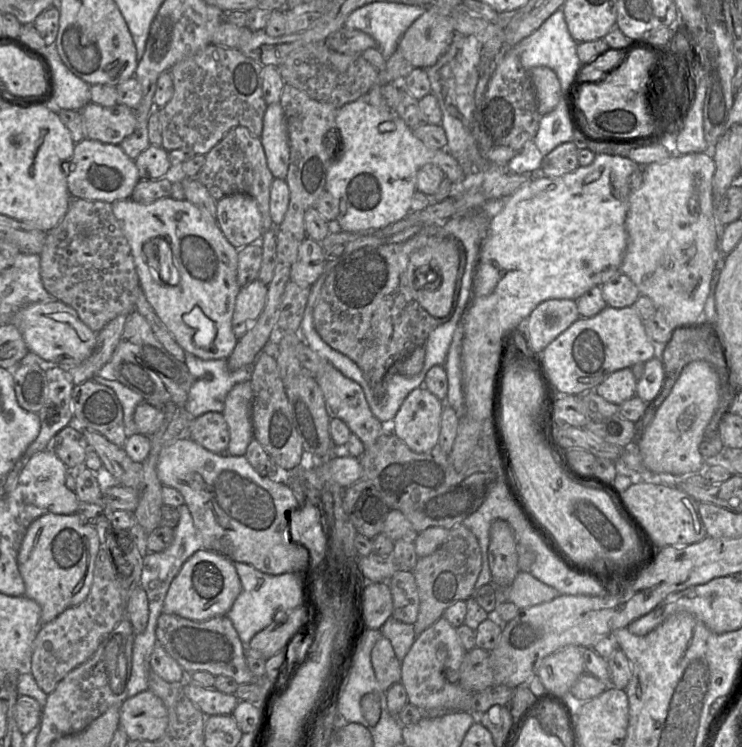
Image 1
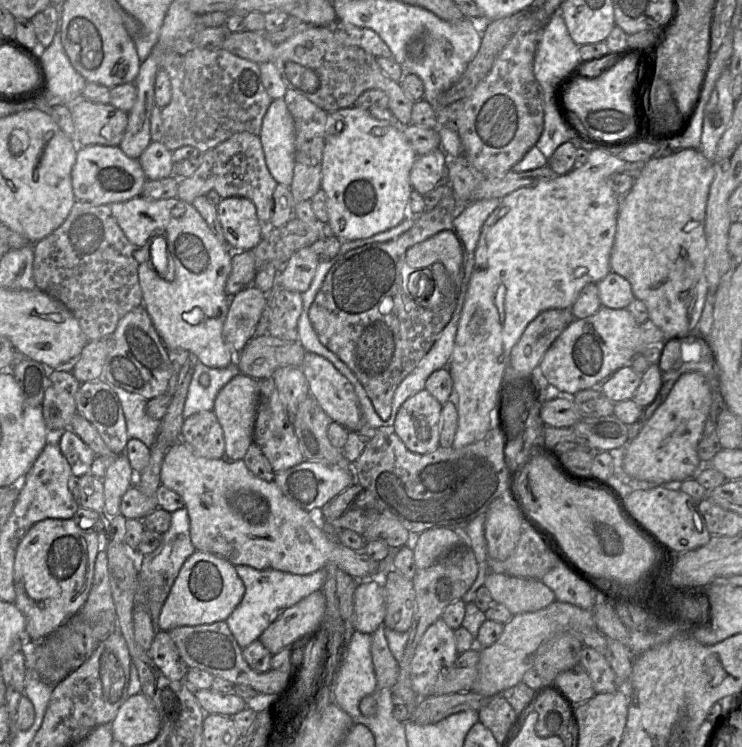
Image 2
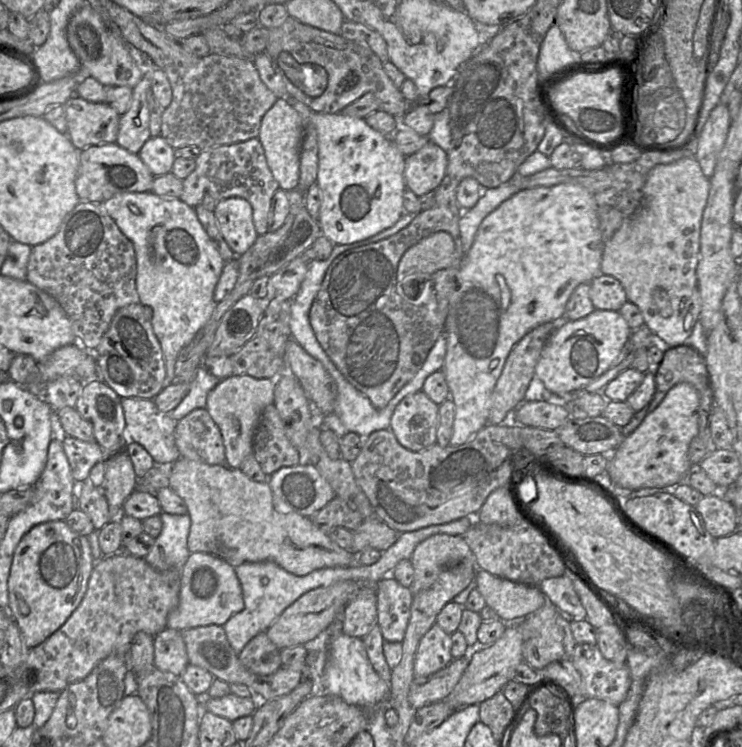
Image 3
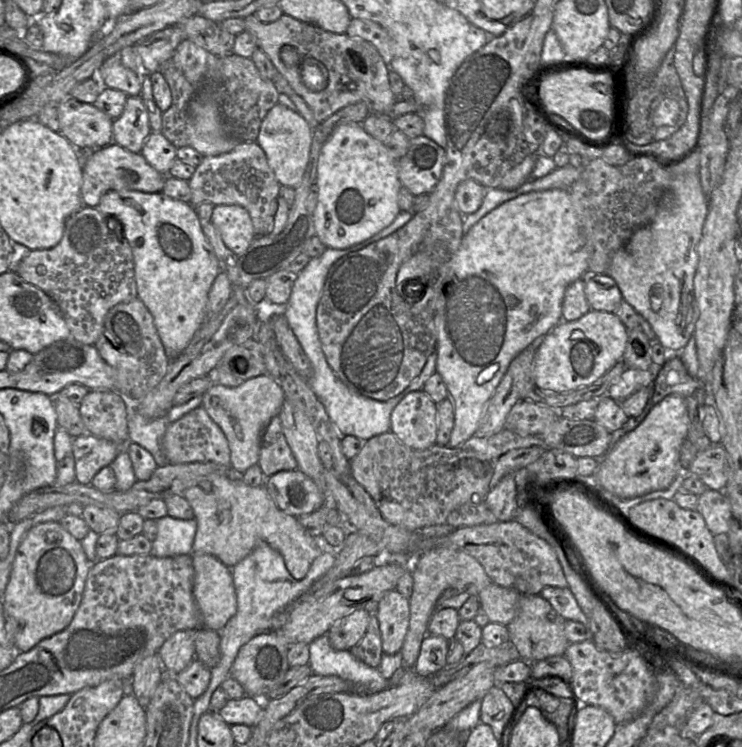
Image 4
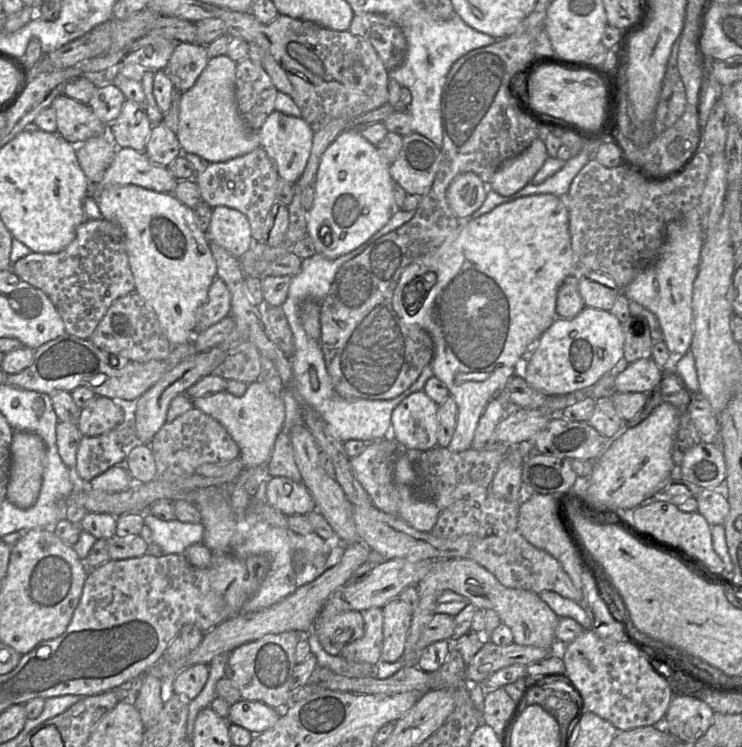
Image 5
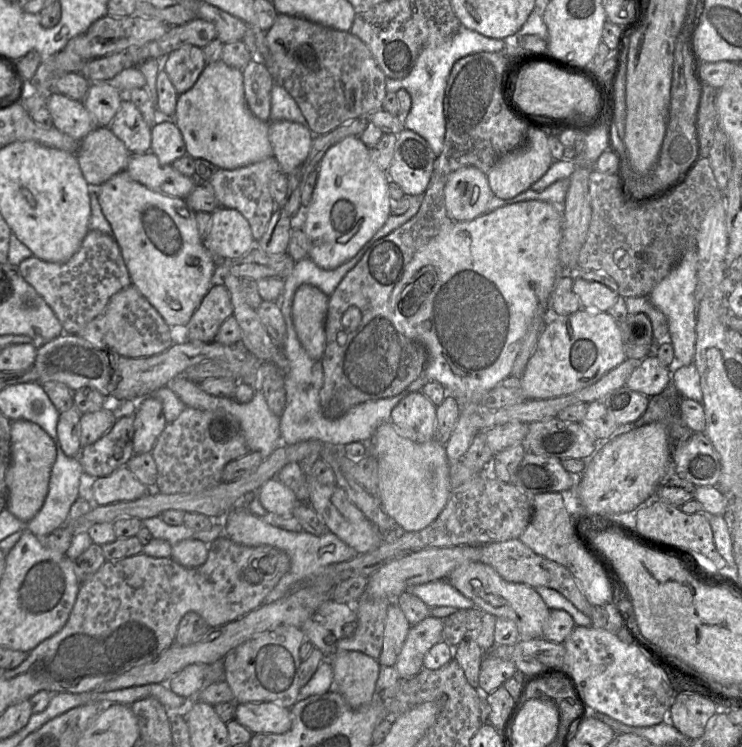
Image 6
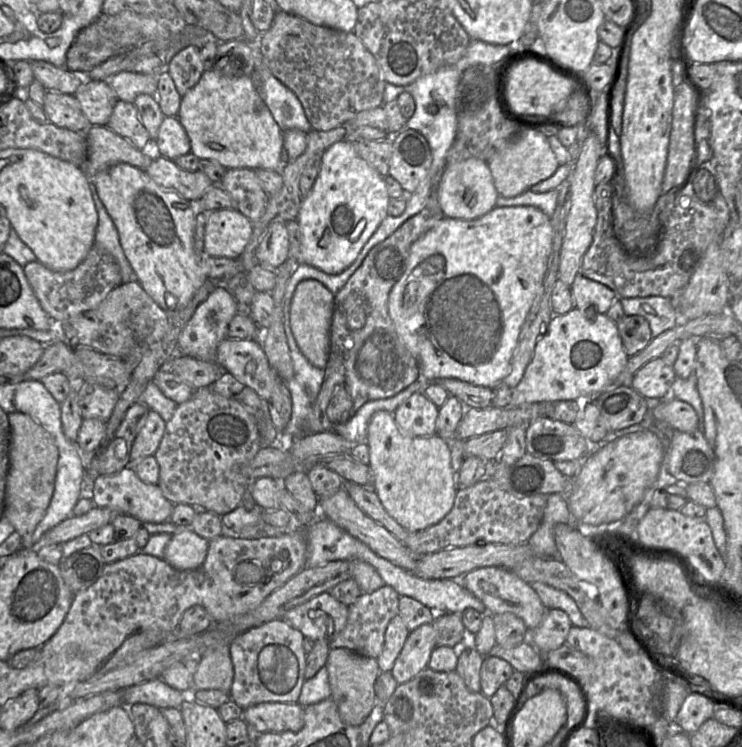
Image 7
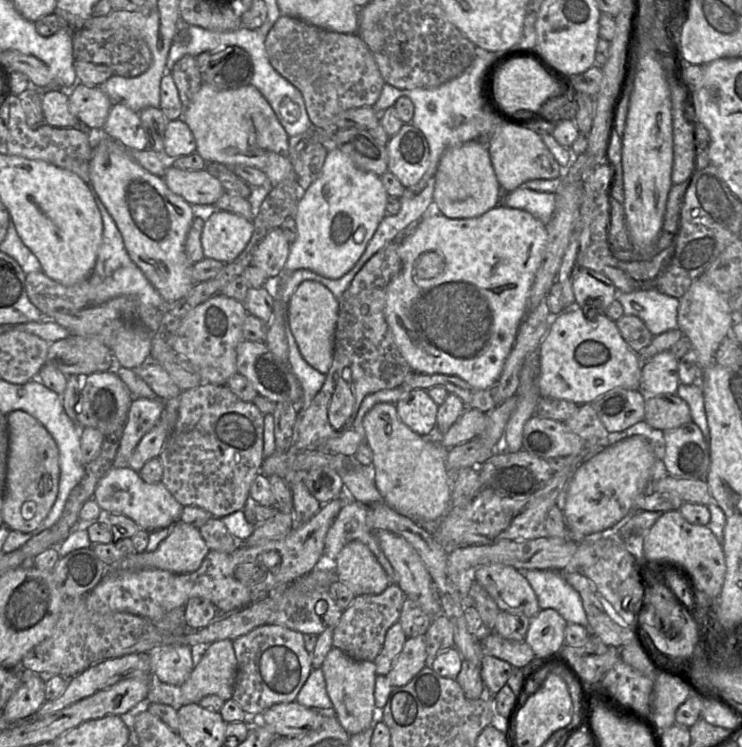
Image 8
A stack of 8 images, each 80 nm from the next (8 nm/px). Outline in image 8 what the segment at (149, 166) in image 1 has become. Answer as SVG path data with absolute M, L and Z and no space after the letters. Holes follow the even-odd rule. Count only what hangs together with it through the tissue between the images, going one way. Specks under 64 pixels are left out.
M181 119L168 121L164 132L164 157L172 160L195 151L196 142L188 125Z

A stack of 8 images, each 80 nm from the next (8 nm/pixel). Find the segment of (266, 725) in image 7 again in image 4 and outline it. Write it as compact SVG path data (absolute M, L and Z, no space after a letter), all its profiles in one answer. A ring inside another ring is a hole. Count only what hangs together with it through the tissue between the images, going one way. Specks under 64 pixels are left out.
M252 696L241 699L230 699L217 714L230 726L244 724L256 726L262 718L263 704L258 703Z

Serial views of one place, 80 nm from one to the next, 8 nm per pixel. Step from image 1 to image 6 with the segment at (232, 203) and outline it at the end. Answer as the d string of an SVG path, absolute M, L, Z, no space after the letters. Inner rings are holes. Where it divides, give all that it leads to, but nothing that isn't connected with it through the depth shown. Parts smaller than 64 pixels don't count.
M219 207L211 213L205 247L216 259L235 259L255 244L248 220L236 209Z

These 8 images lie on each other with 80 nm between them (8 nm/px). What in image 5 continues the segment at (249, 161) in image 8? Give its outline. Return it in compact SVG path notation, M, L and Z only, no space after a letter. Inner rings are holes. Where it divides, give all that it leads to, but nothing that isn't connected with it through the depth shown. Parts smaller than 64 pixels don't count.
M227 55L210 58L193 87L181 94L177 136L183 152L216 163L245 155L261 146L258 131L251 130L238 112L236 65Z

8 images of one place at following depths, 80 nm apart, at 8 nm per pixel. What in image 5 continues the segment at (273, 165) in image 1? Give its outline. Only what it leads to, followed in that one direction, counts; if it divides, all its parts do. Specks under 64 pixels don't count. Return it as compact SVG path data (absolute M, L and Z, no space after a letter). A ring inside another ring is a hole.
M274 110L258 130L260 145L275 164L278 175L295 184L303 174L312 149L314 131L302 118L289 116Z

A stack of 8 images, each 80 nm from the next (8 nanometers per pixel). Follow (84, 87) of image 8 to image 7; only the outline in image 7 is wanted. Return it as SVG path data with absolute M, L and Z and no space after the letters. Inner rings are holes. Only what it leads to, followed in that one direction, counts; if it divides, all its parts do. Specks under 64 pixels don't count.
M85 80L74 94L90 126L106 126L118 98L105 80Z

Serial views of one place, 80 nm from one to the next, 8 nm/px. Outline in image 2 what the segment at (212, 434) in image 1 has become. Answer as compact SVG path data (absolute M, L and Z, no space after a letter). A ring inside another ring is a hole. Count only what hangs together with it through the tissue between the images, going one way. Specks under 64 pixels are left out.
M213 410L184 419L180 438L197 456L222 459L225 455L224 433Z

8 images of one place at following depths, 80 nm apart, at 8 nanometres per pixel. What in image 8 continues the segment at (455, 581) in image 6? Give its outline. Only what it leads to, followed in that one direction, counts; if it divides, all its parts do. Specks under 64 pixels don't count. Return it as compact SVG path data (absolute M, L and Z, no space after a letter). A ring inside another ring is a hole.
M503 564L480 566L473 571L473 579L487 591L501 611L524 615L529 619L534 618L540 611L536 594L529 582L512 566Z

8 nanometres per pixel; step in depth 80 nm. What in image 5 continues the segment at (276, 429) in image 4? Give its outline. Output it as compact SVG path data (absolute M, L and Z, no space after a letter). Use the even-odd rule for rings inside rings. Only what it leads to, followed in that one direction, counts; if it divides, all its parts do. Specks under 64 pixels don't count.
M283 431L277 435L272 453L266 463L266 472L269 477L286 477L294 482L302 481L290 437Z

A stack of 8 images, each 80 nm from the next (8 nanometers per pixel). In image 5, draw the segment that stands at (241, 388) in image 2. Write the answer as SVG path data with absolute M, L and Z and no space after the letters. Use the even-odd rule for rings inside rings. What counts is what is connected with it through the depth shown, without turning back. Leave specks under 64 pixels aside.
M257 380L248 384L241 397L223 391L192 400L194 408L217 420L236 442L240 450L239 459L245 469L266 465L277 435L283 429L285 406L282 396L272 394L260 380Z

